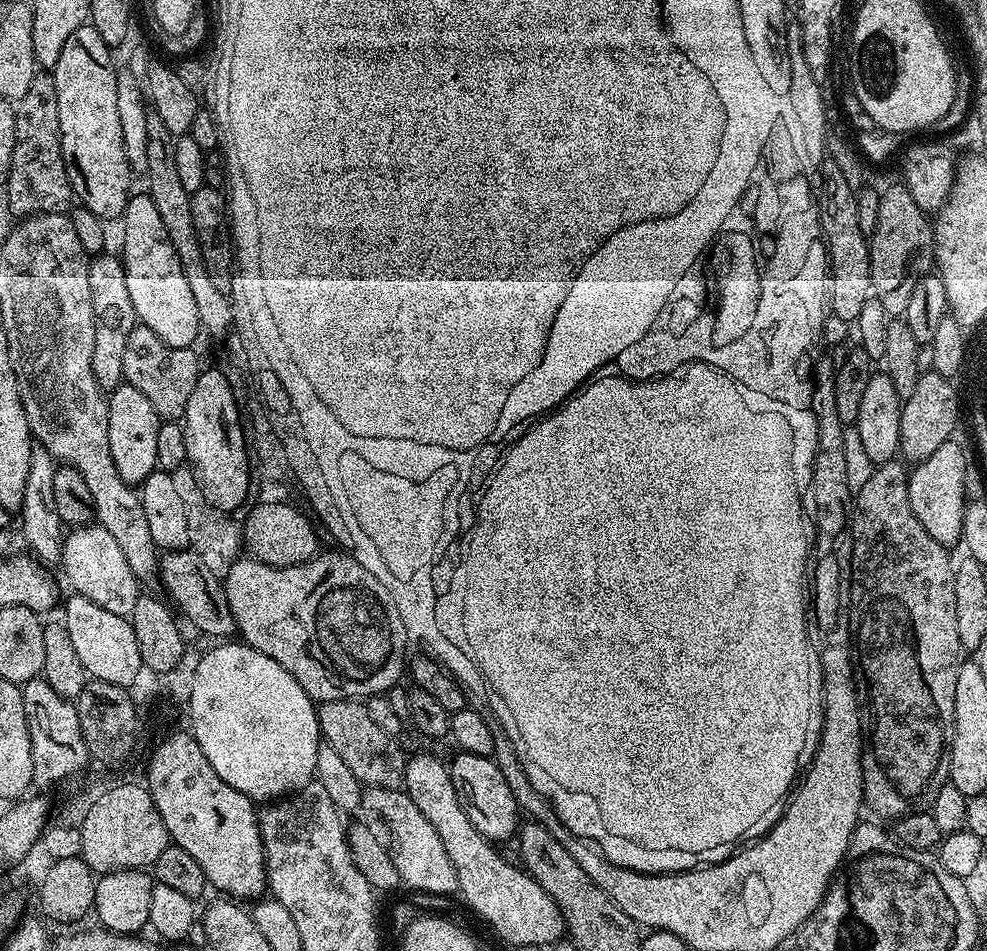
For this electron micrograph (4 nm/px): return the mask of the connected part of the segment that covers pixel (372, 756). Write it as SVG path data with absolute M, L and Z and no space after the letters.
M325 700L317 707L316 716L323 743L329 744L334 754L350 766L361 785L369 788L400 788L403 785L406 752L370 719L360 700Z

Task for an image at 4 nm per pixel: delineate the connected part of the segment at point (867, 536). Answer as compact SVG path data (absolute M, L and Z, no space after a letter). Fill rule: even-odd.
M899 459L877 465L864 486L857 489L850 510L850 527L852 530L852 604L848 608L850 643L854 653L856 670L856 696L860 699L860 729L862 730L862 770L864 771L864 803L873 808L880 816L901 818L927 809L938 798L938 790L949 783L950 750L954 738L954 682L958 678L958 670L962 663L962 649L958 638L958 614L954 614L954 570L952 557L945 545L934 542L930 534L926 534L926 526L918 522L918 518L910 506L907 465Z

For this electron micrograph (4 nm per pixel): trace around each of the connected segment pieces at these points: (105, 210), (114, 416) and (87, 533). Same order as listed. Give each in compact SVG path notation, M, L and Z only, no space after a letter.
M91 22L78 26L70 38L66 38L66 46L56 57L56 66L51 69L54 86L58 94L58 126L60 127L60 145L62 158L66 166L68 181L72 187L72 195L79 207L90 210L90 214L100 217L105 222L123 217L124 207L130 195L128 187L132 184L134 173L128 164L126 150L122 146L122 121L118 118L118 68L112 65L113 49L102 42L102 34L94 30Z
M121 382L111 389L108 396L108 425L110 426L110 454L114 458L114 466L118 466L118 474L129 486L143 484L150 473L157 471L158 430L162 421L160 415L150 406L146 394L142 390L134 390L134 386Z
M92 522L83 530L69 532L63 537L59 563L64 566L64 576L72 587L71 591L90 598L90 602L98 602L98 606L102 606L102 610L110 610L110 614L131 617L134 606L138 606L142 585L136 579L134 570L130 570L110 530L103 528L99 522Z

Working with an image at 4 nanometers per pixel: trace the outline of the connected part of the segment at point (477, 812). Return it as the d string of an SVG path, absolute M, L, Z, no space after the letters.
M457 751L455 755L450 760L454 790L458 794L458 802L462 802L462 810L466 810L466 818L474 822L474 830L478 830L478 834L490 842L508 840L511 836L513 839L517 835L522 813L514 794L510 794L510 786L506 778L502 778L502 770L498 770L495 759L462 751Z

